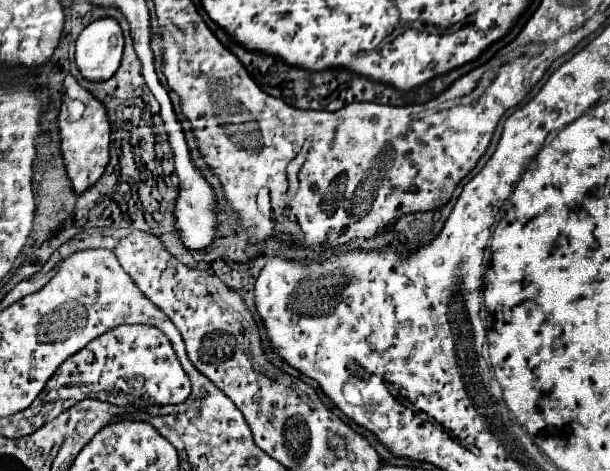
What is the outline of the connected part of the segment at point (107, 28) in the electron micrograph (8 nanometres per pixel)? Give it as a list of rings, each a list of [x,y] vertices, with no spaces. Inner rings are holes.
[[[106,16],[90,22],[76,40],[76,64],[86,80],[108,80],[120,66],[124,36],[120,24]]]

